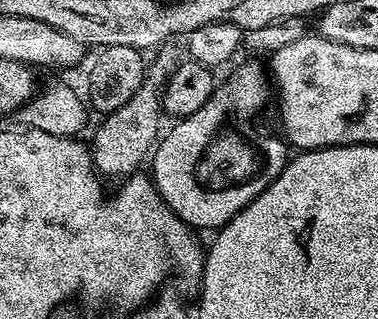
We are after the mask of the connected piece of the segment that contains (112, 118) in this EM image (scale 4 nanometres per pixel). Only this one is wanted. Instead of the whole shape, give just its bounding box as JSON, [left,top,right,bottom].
[89,48,177,180]

